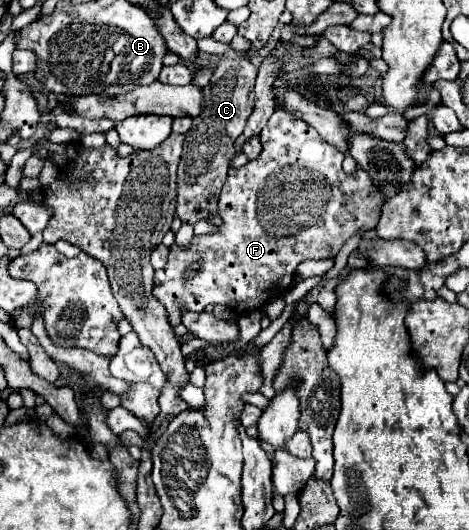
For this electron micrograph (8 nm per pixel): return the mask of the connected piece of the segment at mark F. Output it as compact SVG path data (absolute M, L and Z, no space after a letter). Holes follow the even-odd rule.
M275 108L267 126L261 130L263 152L257 160L251 160L243 168L231 168L229 178L221 190L219 208L223 224L215 236L195 236L189 248L173 244L169 248L169 260L165 268L155 272L153 294L161 298L161 304L169 310L169 322L181 324L181 306L203 312L207 304L225 304L237 312L251 312L273 298L279 298L293 286L295 270L299 262L307 258L335 258L341 246L357 232L373 230L381 216L381 194L373 190L369 174L357 170L355 174L343 174L341 162L345 158L335 146L327 144L315 128L295 118L283 108ZM191 264L199 264L195 278L187 278L185 272Z

